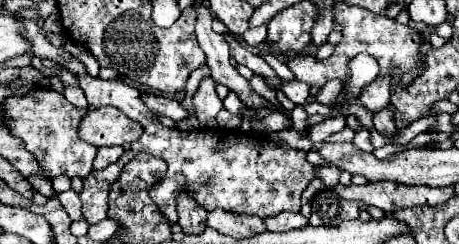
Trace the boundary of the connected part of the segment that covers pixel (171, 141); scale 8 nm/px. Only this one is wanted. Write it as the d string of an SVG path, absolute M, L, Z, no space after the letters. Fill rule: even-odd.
M21 18L21 20L23 20L23 36L31 40L31 52L41 60L43 58L53 60L59 66L63 66L67 72L71 72L79 80L79 86L85 92L85 98L91 108L115 106L121 112L125 112L131 120L137 120L143 126L143 134L135 144L131 144L131 150L135 154L149 152L167 162L169 166L167 174L151 188L151 198L155 200L155 204L159 206L159 210L165 214L169 222L173 224L177 222L177 196L181 192L189 192L191 198L207 212L215 208L223 208L227 212L255 214L259 218L275 216L285 210L299 212L301 194L315 178L315 166L309 164L305 158L307 152L275 144L273 140L241 134L235 130L217 128L215 132L203 132L203 128L195 128L195 130L167 128L141 102L139 90L135 86L129 86L121 80L101 80L89 76L85 66L75 56L71 56L63 48L55 48L47 40L43 28L35 20L29 18Z

